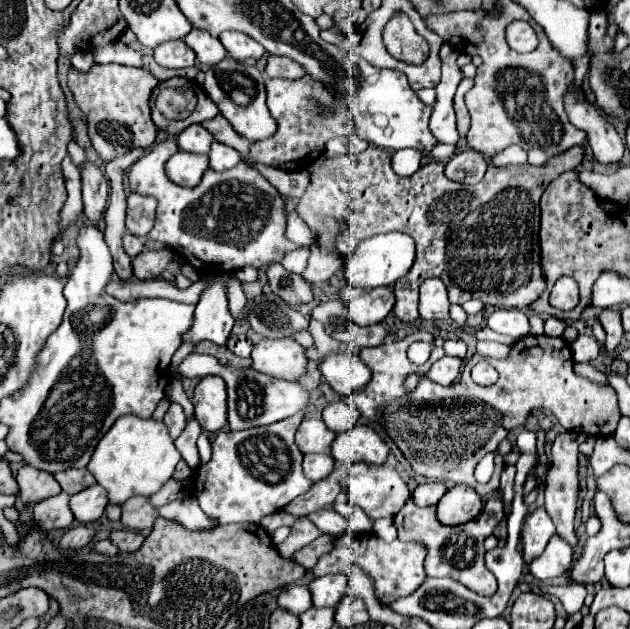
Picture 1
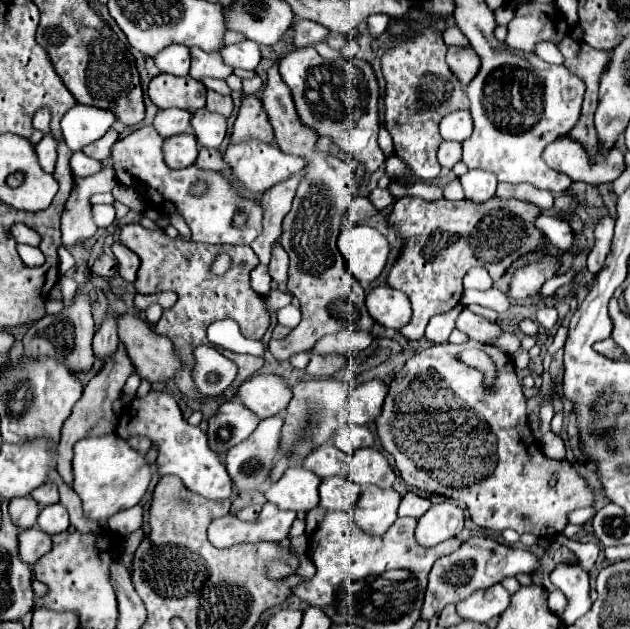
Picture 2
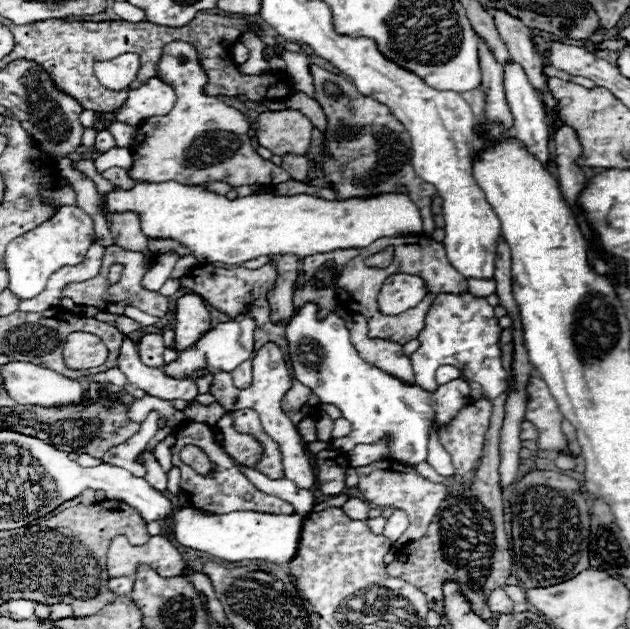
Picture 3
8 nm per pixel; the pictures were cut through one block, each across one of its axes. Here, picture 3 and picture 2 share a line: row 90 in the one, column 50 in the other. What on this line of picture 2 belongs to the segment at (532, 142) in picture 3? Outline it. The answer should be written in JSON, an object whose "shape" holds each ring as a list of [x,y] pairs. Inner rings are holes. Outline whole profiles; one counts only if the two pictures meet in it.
{"shape":[[[50,504],[46,506],[40,516],[38,516],[38,526],[42,532],[54,536],[60,532],[66,532],[70,522],[68,522],[68,512],[60,504]]]}

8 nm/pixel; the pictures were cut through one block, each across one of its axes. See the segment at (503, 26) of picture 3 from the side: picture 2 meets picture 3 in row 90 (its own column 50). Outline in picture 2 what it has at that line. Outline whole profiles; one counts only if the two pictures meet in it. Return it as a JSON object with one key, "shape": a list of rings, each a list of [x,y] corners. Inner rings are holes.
{"shape":[[[28,528],[18,534],[18,548],[20,548],[20,558],[28,566],[34,566],[44,554],[48,554],[48,550],[52,548],[52,540],[40,528]]]}

